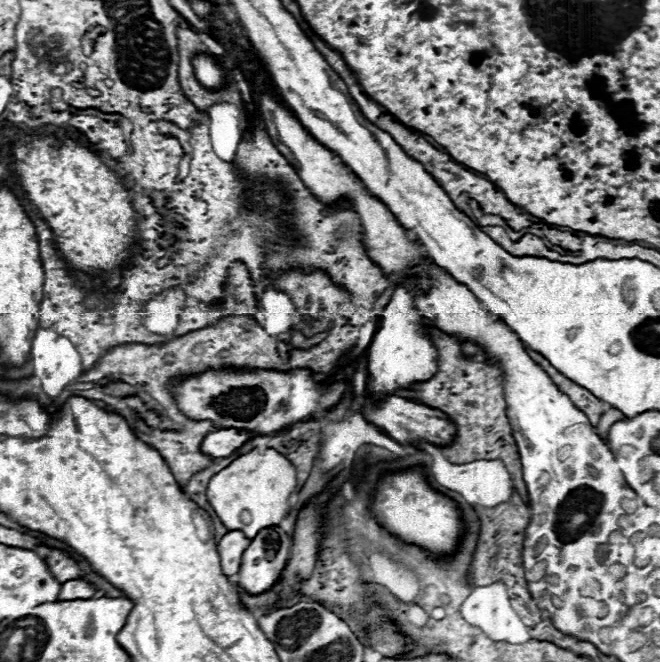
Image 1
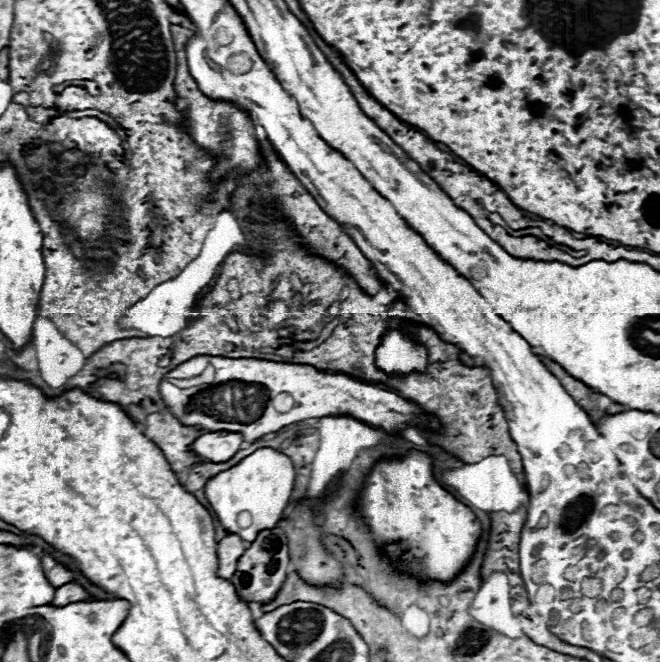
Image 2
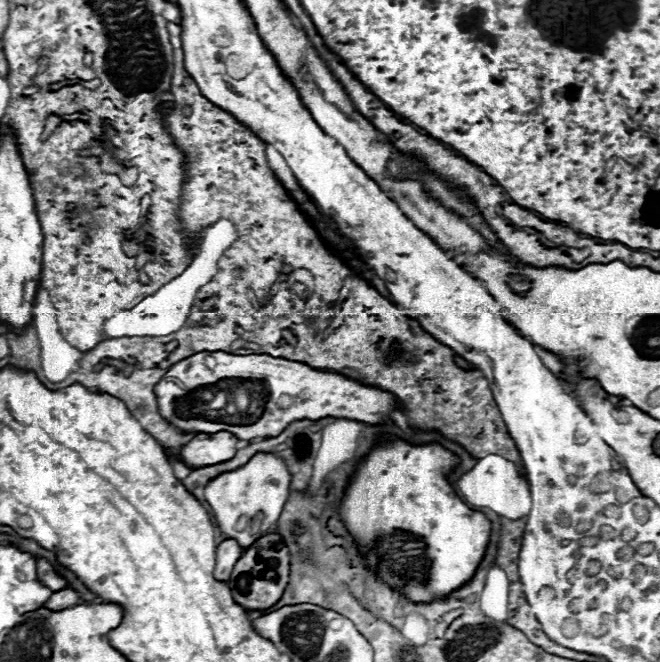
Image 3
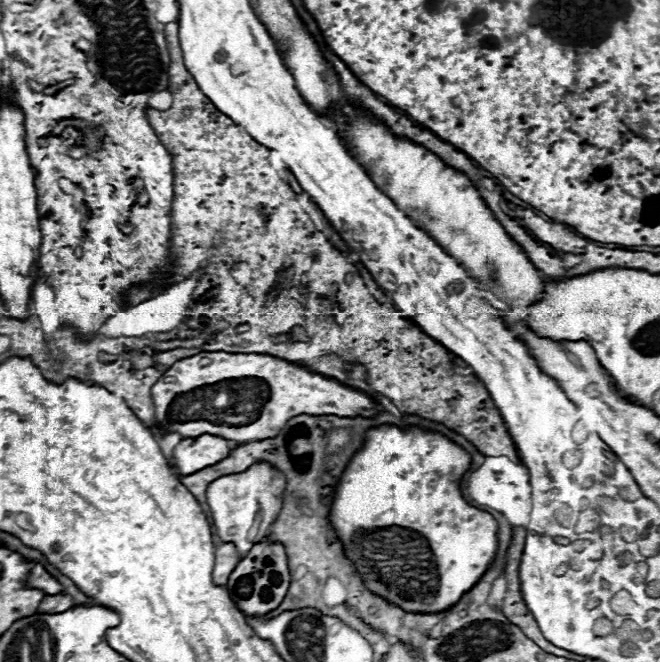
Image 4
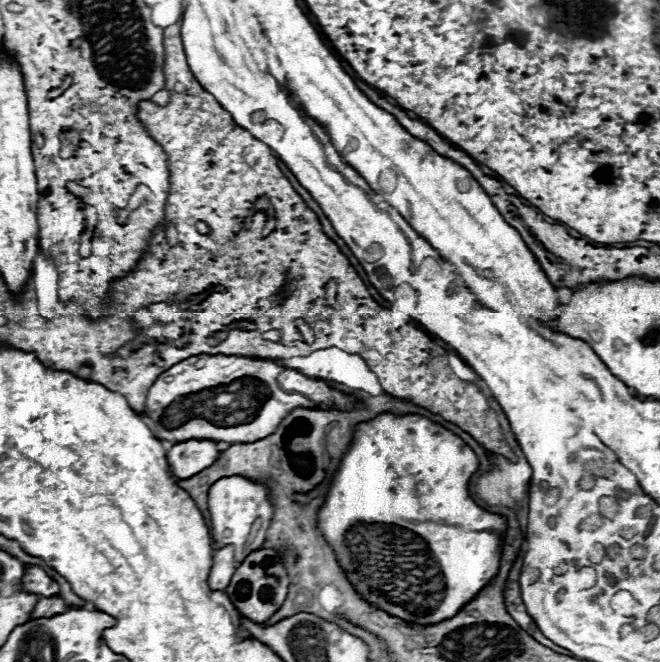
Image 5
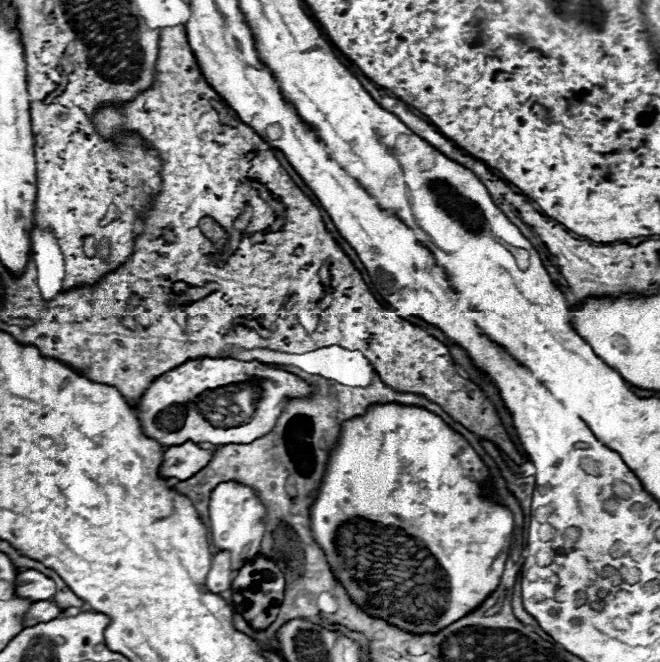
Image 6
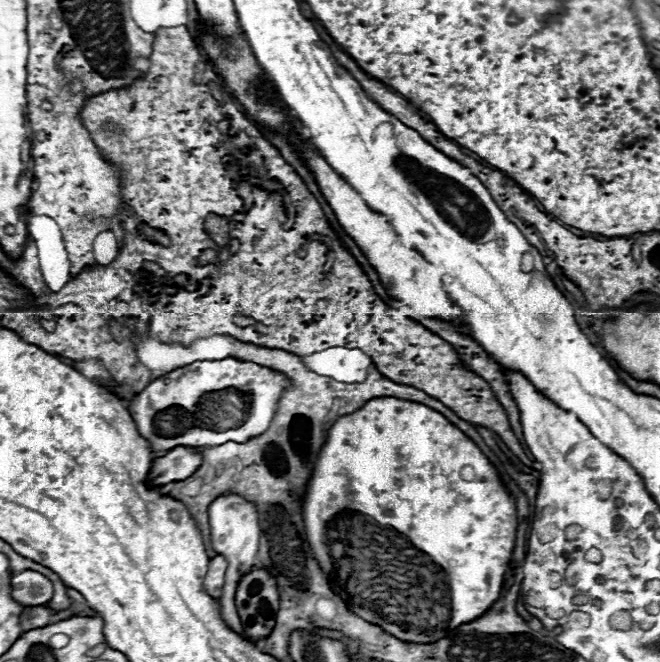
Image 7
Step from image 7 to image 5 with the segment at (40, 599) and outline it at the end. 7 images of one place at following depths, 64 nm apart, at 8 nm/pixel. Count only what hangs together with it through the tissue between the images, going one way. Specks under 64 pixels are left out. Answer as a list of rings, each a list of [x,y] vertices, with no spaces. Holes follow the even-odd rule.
[[[40,566],[28,568],[20,582],[22,582],[24,592],[32,592],[38,596],[56,596],[60,590],[60,586]]]

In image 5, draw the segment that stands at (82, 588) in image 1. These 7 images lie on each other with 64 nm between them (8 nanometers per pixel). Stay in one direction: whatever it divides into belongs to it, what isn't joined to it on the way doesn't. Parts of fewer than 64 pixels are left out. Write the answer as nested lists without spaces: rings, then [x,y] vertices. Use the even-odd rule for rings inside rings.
[[[52,596],[52,598],[40,598],[36,602],[36,608],[32,610],[32,616],[30,618],[44,618],[44,616],[56,616],[56,614],[62,614],[66,610],[66,604],[58,598],[58,596]]]

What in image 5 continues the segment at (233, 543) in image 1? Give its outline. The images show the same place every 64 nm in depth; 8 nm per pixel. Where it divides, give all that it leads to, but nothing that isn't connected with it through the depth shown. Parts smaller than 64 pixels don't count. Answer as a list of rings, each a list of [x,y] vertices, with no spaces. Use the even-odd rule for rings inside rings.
[[[224,546],[214,552],[214,566],[208,578],[208,584],[212,590],[224,590],[230,584],[230,578],[236,570],[234,564],[234,550],[232,546]]]

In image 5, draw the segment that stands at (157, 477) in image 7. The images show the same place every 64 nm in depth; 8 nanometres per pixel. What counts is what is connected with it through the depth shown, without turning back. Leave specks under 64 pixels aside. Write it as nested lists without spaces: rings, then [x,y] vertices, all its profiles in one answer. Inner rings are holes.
[[[186,440],[186,442],[174,444],[166,452],[166,460],[168,460],[170,472],[176,478],[184,480],[188,476],[194,476],[196,472],[202,472],[210,464],[214,464],[216,458],[218,458],[218,454],[220,454],[218,442],[210,442],[210,440]]]

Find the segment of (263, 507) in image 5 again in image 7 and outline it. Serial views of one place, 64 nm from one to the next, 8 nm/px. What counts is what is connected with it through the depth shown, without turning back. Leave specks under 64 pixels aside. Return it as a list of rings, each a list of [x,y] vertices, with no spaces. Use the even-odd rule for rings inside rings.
[[[222,496],[218,500],[214,500],[208,508],[208,516],[210,516],[210,540],[212,540],[212,548],[216,550],[216,554],[222,554],[228,560],[228,570],[226,570],[226,582],[222,588],[222,596],[218,598],[220,602],[220,614],[222,620],[226,622],[228,628],[232,628],[236,634],[242,632],[240,626],[240,616],[236,610],[236,588],[238,582],[242,580],[244,572],[248,572],[254,566],[256,560],[256,552],[258,552],[258,540],[260,540],[260,526],[258,526],[258,512],[256,506],[240,496]]]

